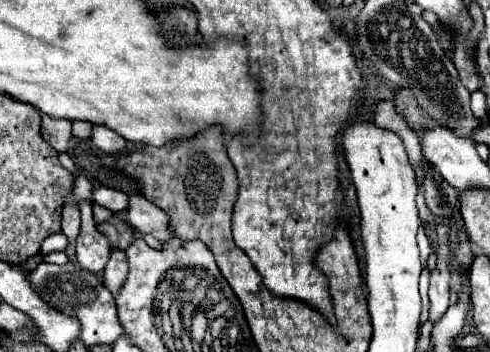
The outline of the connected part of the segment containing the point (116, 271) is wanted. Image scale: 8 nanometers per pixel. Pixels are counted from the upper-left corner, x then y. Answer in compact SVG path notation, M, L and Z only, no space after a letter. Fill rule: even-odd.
M113 249L111 259L109 259L109 263L105 265L105 271L103 271L103 283L113 295L119 293L123 279L127 277L127 271L129 271L129 267L127 267L127 259L125 259L125 251Z

